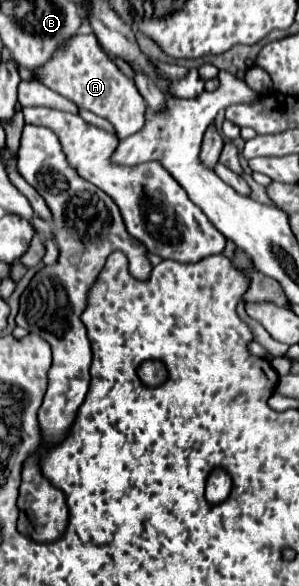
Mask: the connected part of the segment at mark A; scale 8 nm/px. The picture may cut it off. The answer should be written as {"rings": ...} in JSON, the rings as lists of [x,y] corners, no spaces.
{"rings":[[[84,22],[80,26],[80,32],[66,44],[66,48],[56,52],[48,64],[36,70],[36,74],[40,82],[44,82],[50,90],[62,94],[64,98],[72,100],[78,108],[90,110],[96,116],[112,122],[119,139],[136,134],[146,124],[147,104],[134,86],[134,82],[128,80],[116,68],[116,64],[102,52],[88,22]]]}

